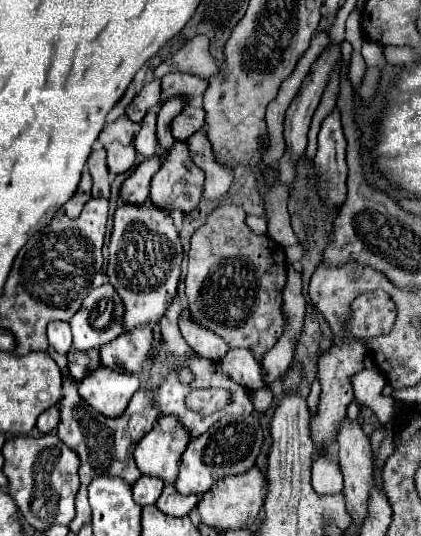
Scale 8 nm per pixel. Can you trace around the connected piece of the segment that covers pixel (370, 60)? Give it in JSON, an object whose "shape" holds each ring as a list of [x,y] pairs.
{"shape":[[[364,38],[364,42],[362,42],[362,56],[366,60],[366,66],[378,66],[378,62],[382,58],[382,46],[378,46],[376,42]]]}

